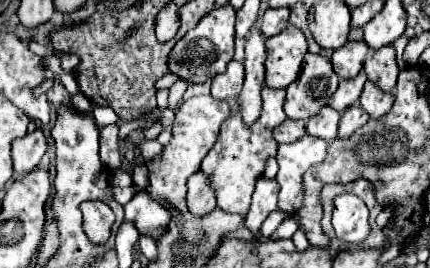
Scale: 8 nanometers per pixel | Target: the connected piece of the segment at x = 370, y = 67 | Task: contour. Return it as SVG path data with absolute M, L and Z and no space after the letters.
M382 46L370 52L364 60L364 72L368 74L368 80L372 80L378 88L382 88L384 92L392 92L398 78L394 46Z

